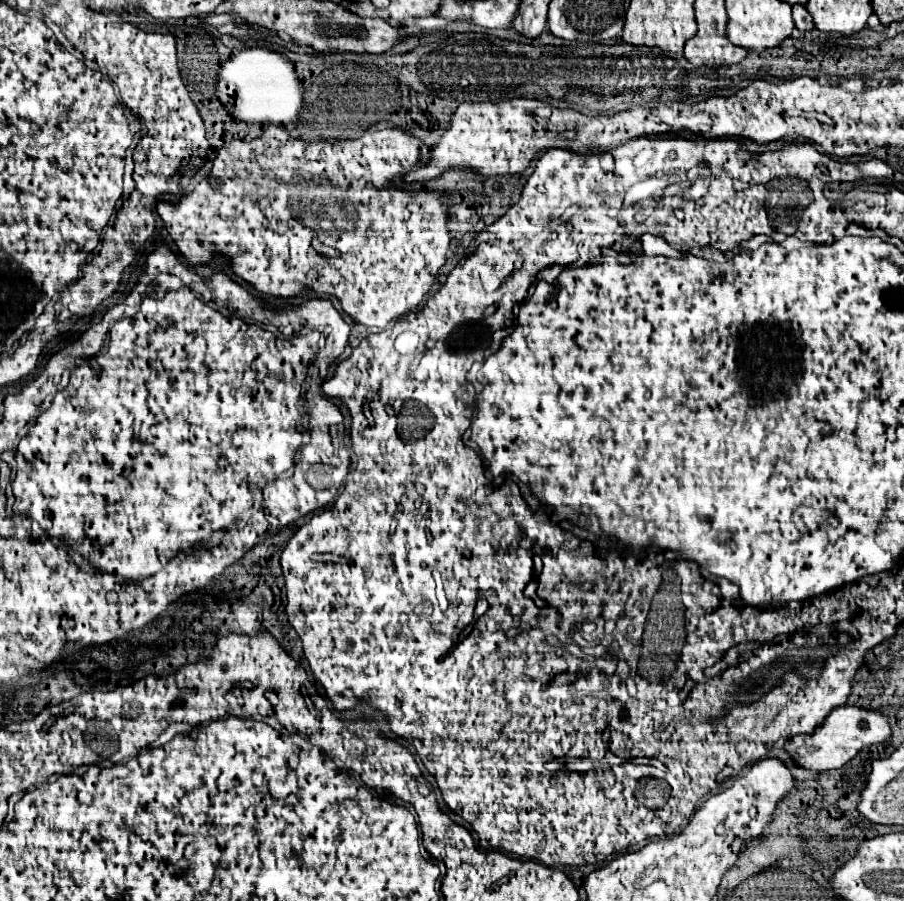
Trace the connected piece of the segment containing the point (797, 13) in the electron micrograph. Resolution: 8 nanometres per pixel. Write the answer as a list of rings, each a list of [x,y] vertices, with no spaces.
[[[795,5],[793,7],[793,21],[795,21],[795,27],[799,31],[811,31],[813,29],[813,19],[811,15],[805,11],[803,5]]]

